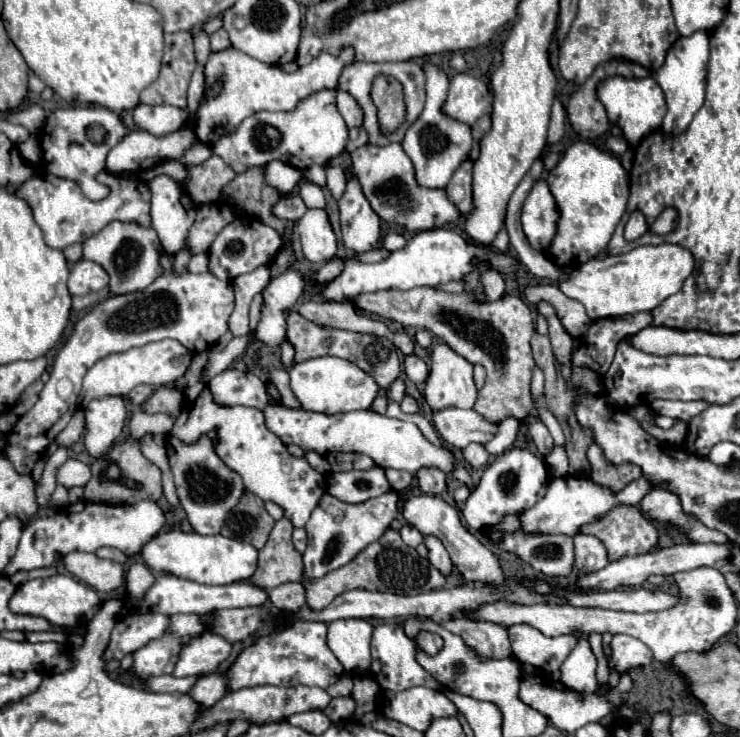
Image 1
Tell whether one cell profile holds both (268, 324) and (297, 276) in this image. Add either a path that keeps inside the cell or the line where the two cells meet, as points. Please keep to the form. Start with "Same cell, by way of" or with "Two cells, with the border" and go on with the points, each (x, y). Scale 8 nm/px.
Same cell, by way of (275, 312)

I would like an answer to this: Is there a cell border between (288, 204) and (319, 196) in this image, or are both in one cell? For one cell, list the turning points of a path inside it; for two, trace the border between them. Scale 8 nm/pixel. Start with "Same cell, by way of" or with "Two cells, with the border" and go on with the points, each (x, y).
Two cells, with the border (295, 192), (296, 194), (299, 194), (299, 197), (301, 197), (303, 203), (305, 203), (305, 205), (308, 208)

